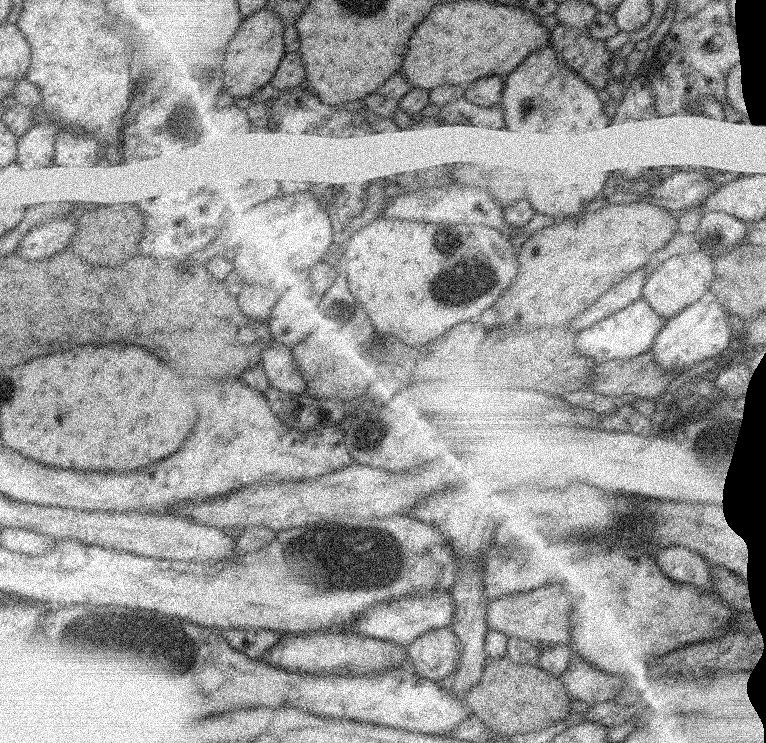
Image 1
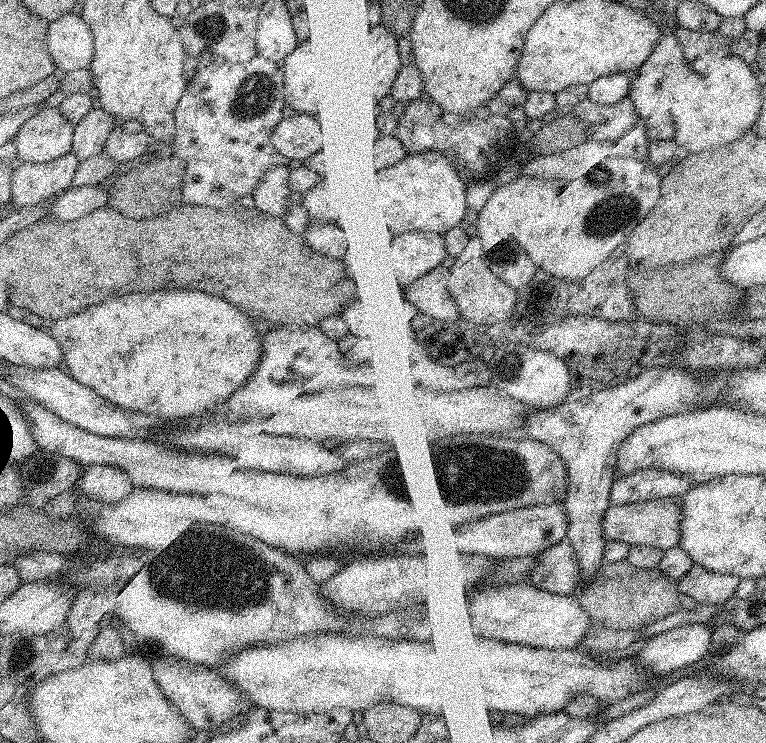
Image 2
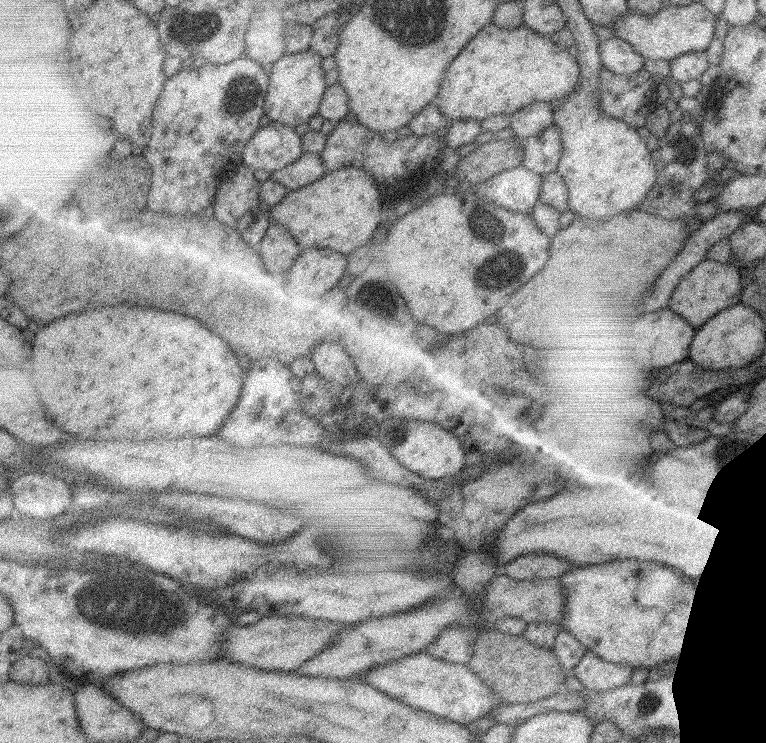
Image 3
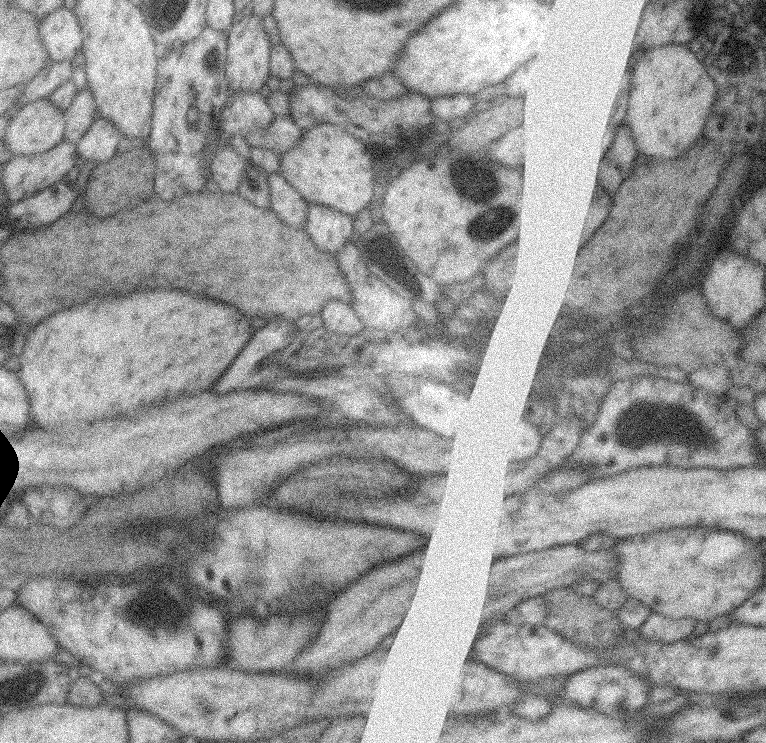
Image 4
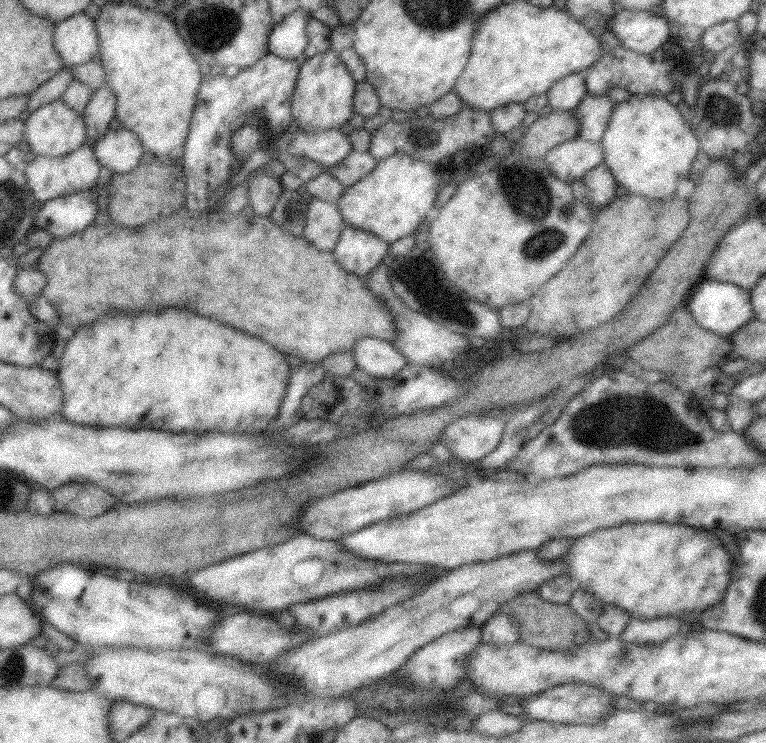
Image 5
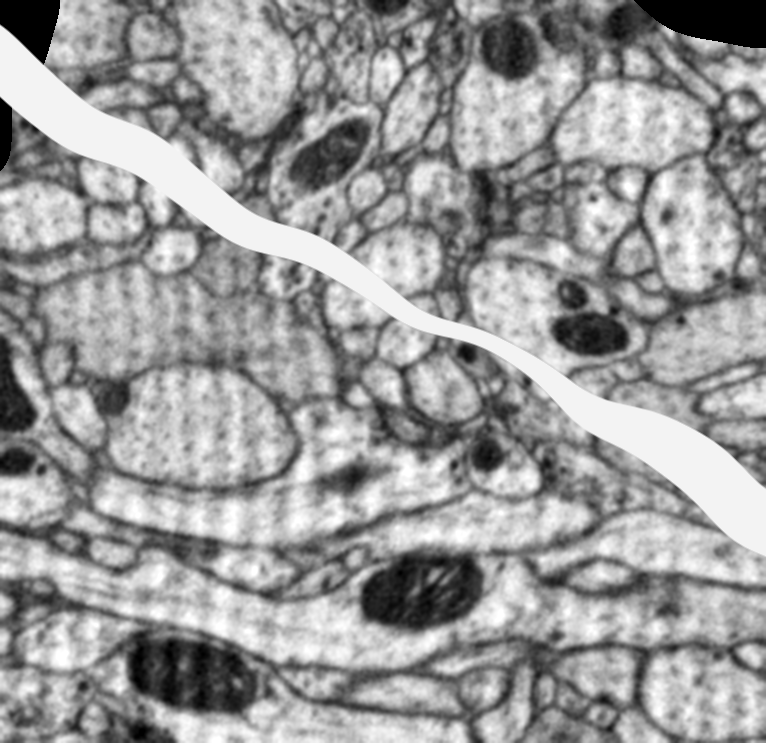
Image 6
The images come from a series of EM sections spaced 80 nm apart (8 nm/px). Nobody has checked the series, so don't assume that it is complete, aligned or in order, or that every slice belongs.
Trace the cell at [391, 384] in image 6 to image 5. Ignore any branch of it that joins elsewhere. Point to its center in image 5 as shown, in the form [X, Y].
[377, 358]

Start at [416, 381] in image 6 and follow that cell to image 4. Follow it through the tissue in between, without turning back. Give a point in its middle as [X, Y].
[378, 306]

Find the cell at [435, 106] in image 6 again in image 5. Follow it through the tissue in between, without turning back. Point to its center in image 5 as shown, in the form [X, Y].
[323, 102]

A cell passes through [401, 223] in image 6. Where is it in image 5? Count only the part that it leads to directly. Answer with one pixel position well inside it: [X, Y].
[391, 202]

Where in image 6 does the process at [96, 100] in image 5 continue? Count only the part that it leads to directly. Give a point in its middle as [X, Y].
[160, 200]

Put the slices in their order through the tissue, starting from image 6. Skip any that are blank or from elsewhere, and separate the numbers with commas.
6, 1, 2, 3, 4, 5

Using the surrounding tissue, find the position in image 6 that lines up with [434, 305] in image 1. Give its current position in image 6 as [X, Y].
[563, 347]

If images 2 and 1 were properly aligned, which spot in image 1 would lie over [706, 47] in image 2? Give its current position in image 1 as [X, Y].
[579, 46]

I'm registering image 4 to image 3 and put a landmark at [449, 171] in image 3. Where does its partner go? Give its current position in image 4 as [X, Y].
[432, 140]

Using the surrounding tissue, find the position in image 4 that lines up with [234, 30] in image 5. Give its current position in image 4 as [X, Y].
[181, 8]

